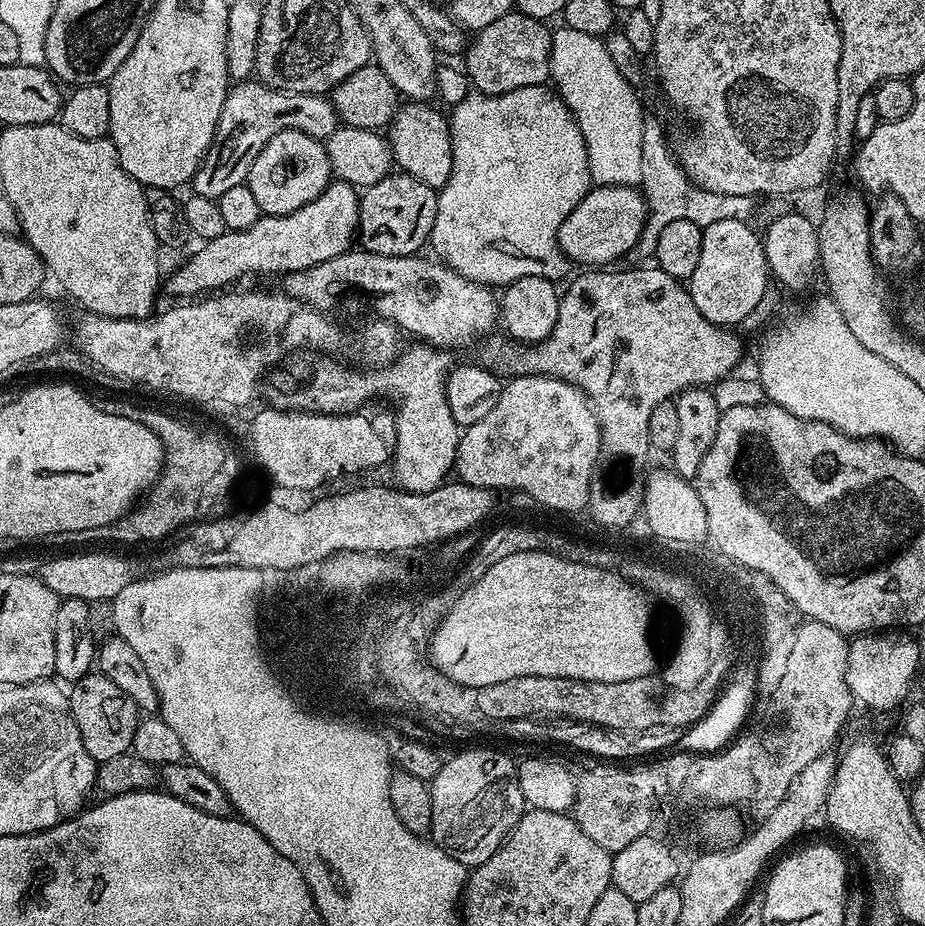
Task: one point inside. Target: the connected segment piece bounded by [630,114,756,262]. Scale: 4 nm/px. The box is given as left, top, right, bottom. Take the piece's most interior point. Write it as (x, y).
(670, 196)

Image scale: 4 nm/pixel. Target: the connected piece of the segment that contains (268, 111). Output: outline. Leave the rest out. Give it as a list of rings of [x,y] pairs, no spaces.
[[[249,78],[243,82],[235,83],[229,87],[226,94],[226,102],[222,102],[222,114],[218,118],[218,126],[214,138],[208,147],[208,153],[200,161],[198,170],[194,174],[190,188],[195,195],[217,197],[226,194],[226,190],[231,190],[233,186],[245,183],[250,174],[250,166],[254,166],[254,158],[262,154],[262,146],[274,138],[274,134],[282,134],[282,130],[298,130],[310,138],[318,141],[326,141],[334,130],[341,127],[342,121],[336,115],[334,106],[329,97],[324,94],[314,92],[277,92],[274,88]]]

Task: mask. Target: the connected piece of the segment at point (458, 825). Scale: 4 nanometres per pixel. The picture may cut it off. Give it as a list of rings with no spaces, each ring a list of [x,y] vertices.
[[[468,748],[465,752],[460,752],[457,756],[452,756],[441,763],[440,769],[436,777],[430,781],[432,789],[432,831],[430,833],[431,839],[442,850],[446,850],[446,854],[450,854],[450,858],[454,858],[458,862],[462,862],[466,866],[475,866],[489,860],[493,854],[504,844],[504,840],[512,833],[512,824],[500,824],[508,815],[513,812],[513,817],[519,818],[524,815],[526,805],[524,803],[524,795],[520,789],[520,773],[518,771],[517,761],[512,761],[510,757],[504,752],[495,752],[492,748]]]

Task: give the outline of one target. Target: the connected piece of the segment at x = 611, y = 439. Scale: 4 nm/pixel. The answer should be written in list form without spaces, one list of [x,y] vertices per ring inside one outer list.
[[[634,266],[629,272],[608,272],[612,270],[584,270],[580,277],[569,286],[563,289],[560,297],[560,309],[558,310],[558,322],[554,326],[554,330],[546,339],[540,341],[539,344],[521,344],[513,342],[511,339],[504,340],[489,339],[484,349],[480,352],[479,363],[488,371],[499,374],[504,378],[514,376],[553,376],[559,380],[565,380],[582,389],[588,400],[592,403],[594,414],[600,423],[600,455],[606,461],[612,463],[610,470],[613,477],[627,477],[628,468],[636,468],[643,462],[647,456],[650,456],[648,439],[650,438],[650,413],[654,410],[654,406],[658,406],[658,402],[666,402],[680,395],[681,392],[688,388],[703,388],[705,386],[713,386],[720,380],[727,377],[732,367],[740,360],[740,355],[744,352],[744,344],[735,336],[735,331],[729,330],[724,326],[717,326],[709,322],[706,318],[702,318],[702,314],[698,310],[698,306],[694,306],[694,302],[690,298],[687,287],[681,281],[674,279],[670,274],[666,274],[655,266]]]

